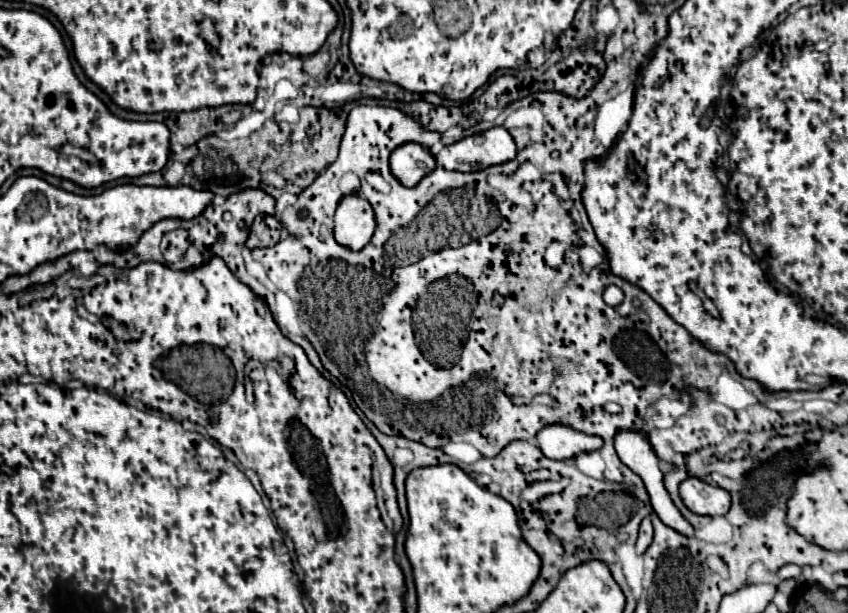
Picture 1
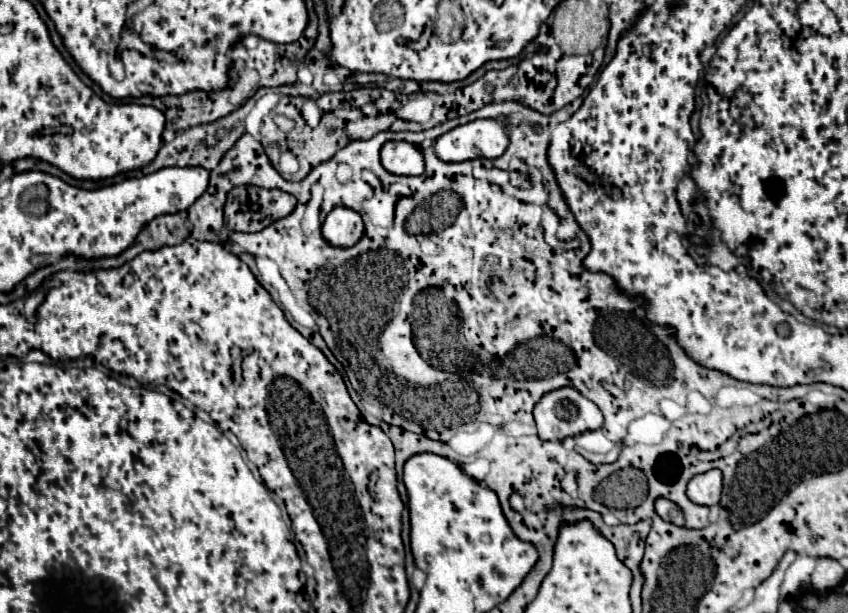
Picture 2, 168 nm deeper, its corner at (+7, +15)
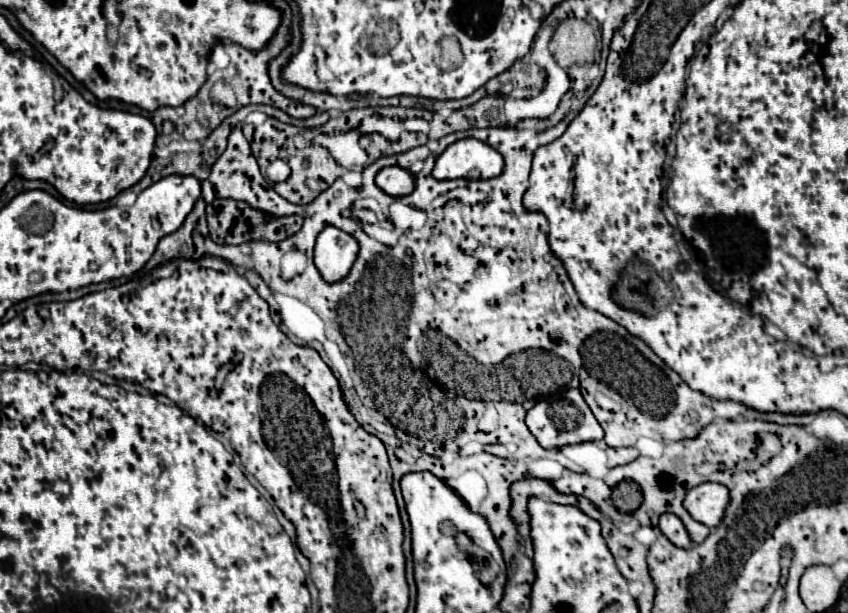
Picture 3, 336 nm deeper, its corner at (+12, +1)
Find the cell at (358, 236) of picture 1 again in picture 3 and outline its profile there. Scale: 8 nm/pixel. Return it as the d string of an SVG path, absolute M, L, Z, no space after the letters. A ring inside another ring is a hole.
M326 226L316 238L316 248L314 248L314 264L328 282L342 280L358 254L358 242L354 236L334 228Z

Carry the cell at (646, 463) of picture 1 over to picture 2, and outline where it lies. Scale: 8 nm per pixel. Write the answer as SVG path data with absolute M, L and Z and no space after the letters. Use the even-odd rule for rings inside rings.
M657 500L657 502L655 502L655 510L657 510L657 514L659 514L665 522L671 522L671 524L675 524L675 526L683 526L683 524L685 524L685 518L683 518L681 508L679 508L675 502L671 502L671 500Z

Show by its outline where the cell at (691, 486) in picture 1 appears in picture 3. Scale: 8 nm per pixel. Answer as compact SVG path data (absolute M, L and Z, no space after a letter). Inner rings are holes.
M706 482L692 488L684 498L684 508L690 512L690 516L706 524L708 528L720 524L726 506L728 506L728 488L714 482Z

